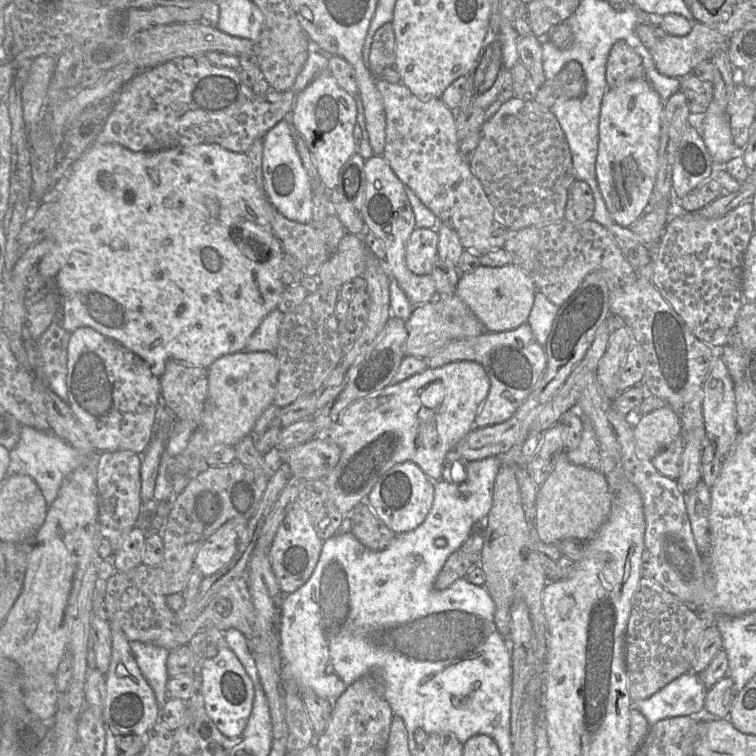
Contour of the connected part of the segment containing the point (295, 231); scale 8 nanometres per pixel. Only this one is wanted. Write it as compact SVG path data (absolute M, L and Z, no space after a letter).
M271 205L271 223L284 253L300 261L306 276L318 275L321 266L336 252L341 239L348 233L333 208L324 225L314 227L310 223L303 224L287 219Z

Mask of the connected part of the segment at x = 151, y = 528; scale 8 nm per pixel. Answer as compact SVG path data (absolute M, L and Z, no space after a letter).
M175 497L156 501L153 498L142 502L134 527L139 528L145 537L162 534Z

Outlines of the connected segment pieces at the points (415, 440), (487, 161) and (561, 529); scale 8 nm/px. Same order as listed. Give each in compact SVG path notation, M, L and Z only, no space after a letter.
M456 361L423 372L350 404L327 431L326 439L338 445L341 456L337 465L324 479L328 493L344 515L349 515L365 498L379 478L397 464L413 462L428 478L441 480L443 461L448 452L474 427L475 418L490 389L490 380L484 367L476 361Z
M513 97L505 101L494 116L484 122L480 130L478 146L470 161L470 168L472 173L479 179L486 195L496 210L499 220L505 224L508 229L521 229L529 226L548 225L565 219L568 192L575 181L575 176L568 142L556 116L551 112L551 109L543 107L534 100L525 100Z
M565 450L548 478L538 487L533 524L538 539L548 545L558 545L568 538L589 541L608 520L613 498L604 474L571 463Z

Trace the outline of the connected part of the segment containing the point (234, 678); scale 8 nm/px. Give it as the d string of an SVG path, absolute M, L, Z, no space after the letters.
M211 627L206 629L205 633L208 644L213 644L217 648L217 654L210 659L204 658L201 666L203 707L225 737L240 738L252 710L253 685L243 666L225 641L223 632Z

